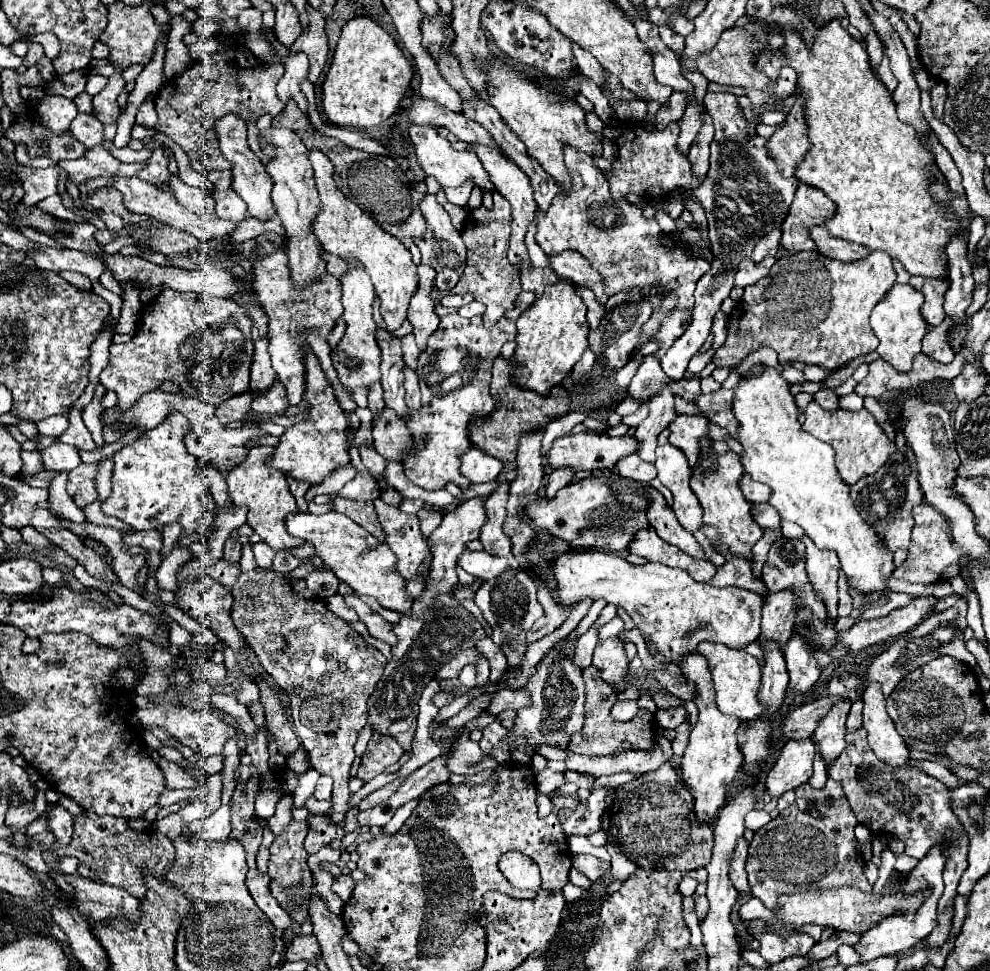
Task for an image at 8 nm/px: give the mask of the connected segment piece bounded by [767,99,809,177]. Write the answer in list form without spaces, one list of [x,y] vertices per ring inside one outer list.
[[[801,99],[795,101],[791,111],[787,113],[787,119],[767,139],[767,153],[771,153],[771,157],[775,157],[775,161],[779,161],[779,169],[783,169],[783,177],[793,175],[795,167],[803,161],[803,157],[809,149],[801,103],[803,103]]]

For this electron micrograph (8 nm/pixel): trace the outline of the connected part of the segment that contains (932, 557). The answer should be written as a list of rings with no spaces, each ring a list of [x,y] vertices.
[[[921,503],[913,509],[913,519],[915,519],[915,527],[913,527],[913,537],[911,537],[911,545],[909,545],[909,555],[903,561],[903,565],[899,565],[893,573],[893,577],[909,581],[909,583],[941,583],[943,581],[943,571],[949,565],[959,563],[959,549],[955,549],[955,541],[951,541],[951,527],[947,523],[947,519],[931,509],[931,505]]]

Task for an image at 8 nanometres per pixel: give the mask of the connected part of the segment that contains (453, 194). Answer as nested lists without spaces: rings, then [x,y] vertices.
[[[465,181],[465,185],[463,185],[463,187],[459,187],[459,189],[445,189],[447,201],[449,201],[449,203],[455,203],[455,205],[465,207],[465,205],[467,205],[467,199],[469,199],[469,195],[471,195],[471,189],[473,189],[471,181]]]

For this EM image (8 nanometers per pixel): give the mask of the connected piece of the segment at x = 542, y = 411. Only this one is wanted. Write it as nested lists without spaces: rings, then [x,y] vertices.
[[[497,357],[493,363],[493,395],[497,399],[497,407],[493,411],[493,415],[481,417],[477,419],[471,427],[469,427],[469,439],[473,443],[473,447],[481,449],[483,453],[497,457],[503,463],[513,463],[515,461],[515,453],[517,453],[517,439],[521,433],[535,429],[535,427],[545,427],[551,419],[569,413],[569,397],[567,391],[561,387],[561,393],[551,393],[547,397],[529,391],[529,389],[519,389],[519,385],[513,383],[513,359],[505,359],[505,357]]]

